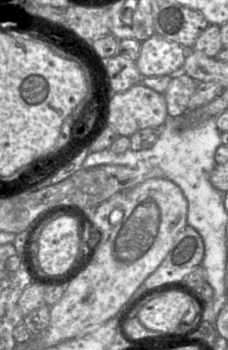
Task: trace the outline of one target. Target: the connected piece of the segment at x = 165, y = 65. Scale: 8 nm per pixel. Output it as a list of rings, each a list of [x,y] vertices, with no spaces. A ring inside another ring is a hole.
[[[154,33],[141,42],[135,63],[142,77],[174,76],[182,71],[186,52],[180,44]]]

